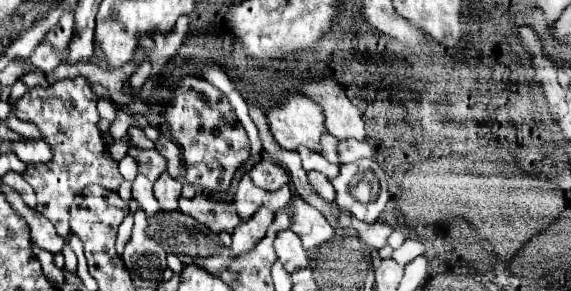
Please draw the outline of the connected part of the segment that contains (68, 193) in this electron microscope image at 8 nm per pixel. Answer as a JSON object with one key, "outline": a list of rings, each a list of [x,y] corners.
{"outline":[[[85,77],[59,79],[47,89],[31,87],[21,99],[17,99],[17,117],[21,121],[33,121],[39,127],[41,137],[53,149],[53,159],[47,165],[29,165],[23,177],[37,195],[37,209],[49,217],[61,237],[69,235],[69,205],[77,193],[91,183],[99,183],[109,191],[117,191],[123,181],[117,161],[109,155],[97,127],[99,111],[95,103],[97,97],[89,89]]]}

